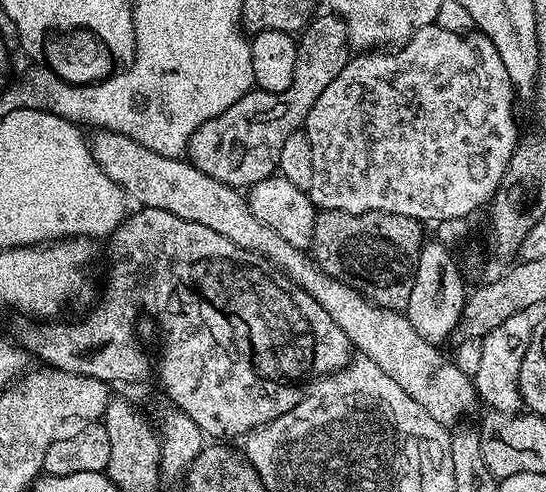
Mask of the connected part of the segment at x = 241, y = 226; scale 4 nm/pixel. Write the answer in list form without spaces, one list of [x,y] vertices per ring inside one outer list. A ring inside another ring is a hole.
[[[101,128],[95,129],[93,134],[94,138],[92,136],[89,139],[89,146],[96,164],[120,186],[127,199],[134,201],[135,198],[139,202],[137,205],[142,208],[160,208],[172,212],[172,216],[180,216],[180,220],[188,220],[192,224],[204,224],[204,228],[212,228],[212,232],[220,232],[220,236],[232,240],[232,244],[253,254],[263,254],[297,286],[311,294],[320,304],[320,308],[324,308],[324,312],[328,312],[328,316],[332,316],[332,320],[336,320],[339,328],[346,333],[351,347],[361,357],[372,360],[372,364],[376,364],[380,372],[392,376],[392,380],[396,380],[396,384],[400,384],[400,388],[404,388],[404,392],[408,392],[408,396],[412,396],[412,400],[416,400],[416,404],[420,404],[420,408],[424,408],[428,416],[432,416],[432,420],[450,428],[455,425],[453,422],[461,414],[466,414],[473,408],[474,402],[476,403],[473,377],[460,372],[456,362],[449,357],[446,359],[438,351],[441,349],[435,343],[424,340],[424,336],[420,336],[420,332],[412,328],[405,313],[380,308],[376,303],[356,293],[348,284],[337,282],[321,270],[307,251],[288,244],[284,236],[279,236],[277,232],[272,232],[272,228],[268,228],[268,224],[256,220],[256,216],[252,216],[252,208],[248,208],[246,203],[246,194],[239,187],[220,184],[220,180],[212,180],[212,176],[200,172],[200,168],[196,168],[190,161],[183,160],[181,157],[160,156],[160,152],[152,152],[123,134]]]

